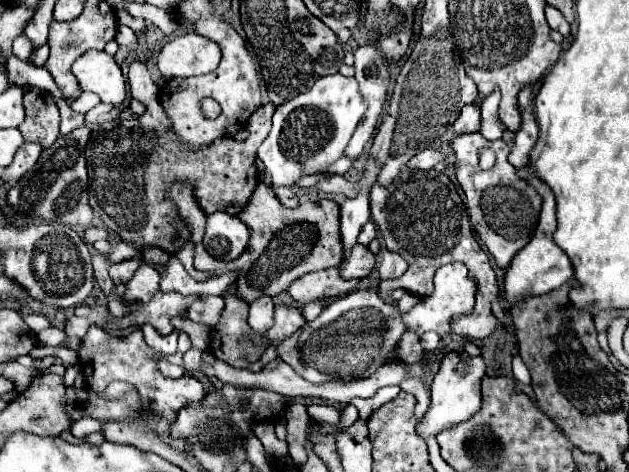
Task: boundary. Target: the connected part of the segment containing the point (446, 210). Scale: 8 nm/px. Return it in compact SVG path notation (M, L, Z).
M404 167L392 185L380 187L378 183L374 183L370 191L370 215L382 233L386 249L400 253L408 261L408 269L400 278L380 282L379 295L386 303L397 306L398 301L390 293L399 288L418 297L428 297L432 293L432 277L436 269L446 263L460 261L468 267L468 275L476 279L478 291L472 313L460 315L456 317L456 323L452 323L452 335L484 339L496 329L498 319L490 309L490 303L500 297L496 275L486 253L474 239L472 225L468 213L464 211L458 189L444 173L438 173L434 169L410 171L408 167Z

